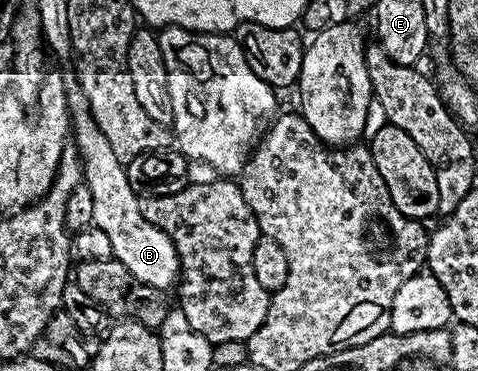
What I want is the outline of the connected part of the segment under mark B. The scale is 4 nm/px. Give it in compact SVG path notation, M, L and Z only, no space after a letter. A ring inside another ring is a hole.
M68 74L64 77L64 86L67 88L67 102L70 115L70 126L72 129L72 140L77 148L82 163L82 178L84 185L90 188L90 194L93 197L94 222L102 232L110 239L113 259L120 261L132 275L136 276L140 282L148 284L157 289L167 291L179 281L180 275L180 257L177 256L177 250L173 242L160 228L150 224L142 214L141 199L138 194L130 187L128 171L125 163L120 162L110 147L105 133L94 120L92 113L89 112L88 97L82 92L80 84L75 75Z

